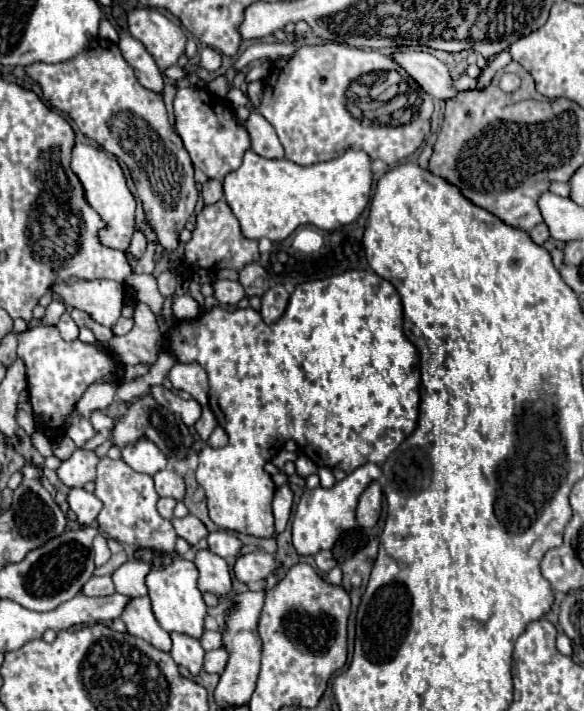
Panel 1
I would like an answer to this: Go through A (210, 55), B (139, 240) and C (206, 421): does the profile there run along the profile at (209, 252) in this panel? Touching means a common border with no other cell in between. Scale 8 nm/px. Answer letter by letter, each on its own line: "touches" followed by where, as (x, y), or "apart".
A: apart
B: apart
C: apart

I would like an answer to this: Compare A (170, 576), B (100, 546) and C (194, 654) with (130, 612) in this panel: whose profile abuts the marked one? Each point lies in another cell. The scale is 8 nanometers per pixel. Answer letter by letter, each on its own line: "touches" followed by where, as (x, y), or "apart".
A: touches (155, 616)
B: apart
C: touches (171, 641)

